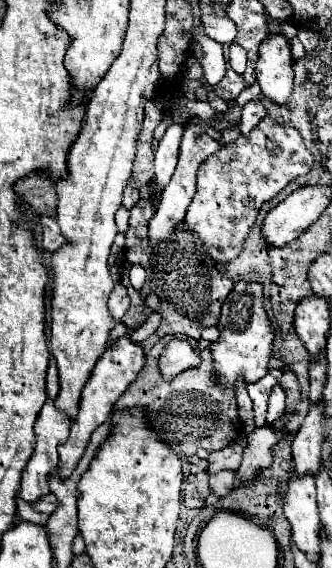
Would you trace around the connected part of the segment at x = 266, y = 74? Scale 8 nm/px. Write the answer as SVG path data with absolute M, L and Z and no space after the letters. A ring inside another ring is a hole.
M273 33L259 45L255 75L265 97L283 105L293 91L293 57L285 35Z

